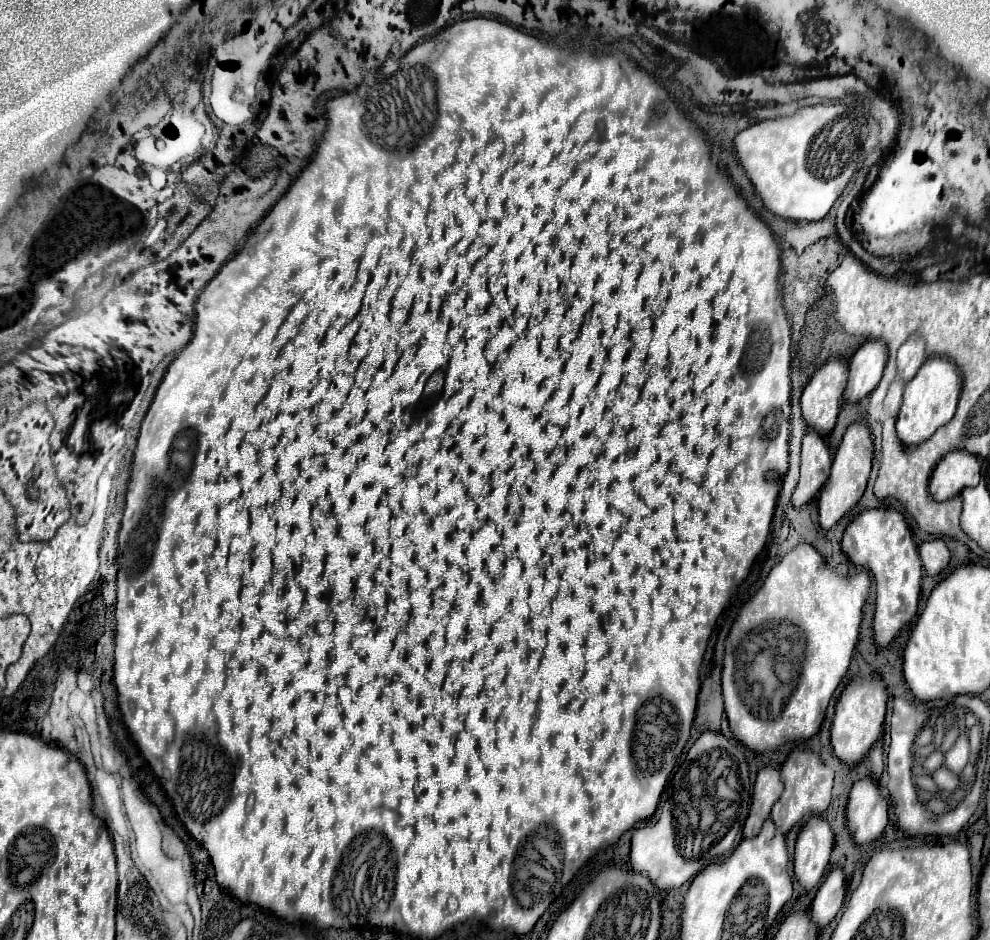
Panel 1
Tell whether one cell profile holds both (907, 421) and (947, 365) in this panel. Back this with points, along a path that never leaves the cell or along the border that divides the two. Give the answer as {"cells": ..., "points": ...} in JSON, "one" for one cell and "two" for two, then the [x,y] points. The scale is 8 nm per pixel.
{"cells":"one","points":[[912,419]]}

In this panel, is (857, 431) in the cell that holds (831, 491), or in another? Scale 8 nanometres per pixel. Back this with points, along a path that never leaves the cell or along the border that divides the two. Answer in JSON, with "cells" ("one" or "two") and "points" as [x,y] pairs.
{"cells":"one","points":[[844,462]]}

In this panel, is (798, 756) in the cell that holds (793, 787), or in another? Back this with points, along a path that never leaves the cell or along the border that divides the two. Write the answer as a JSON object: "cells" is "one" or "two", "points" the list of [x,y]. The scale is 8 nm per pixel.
{"cells":"one","points":[[791,771]]}

